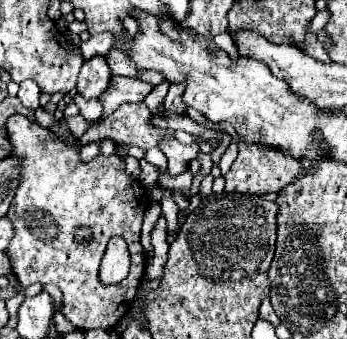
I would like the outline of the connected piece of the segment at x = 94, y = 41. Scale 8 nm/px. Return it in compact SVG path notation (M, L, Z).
M98 34L98 36L90 36L88 42L82 42L80 44L80 52L82 52L85 60L90 60L92 56L104 56L116 44L118 44L118 40L114 40L114 36Z

